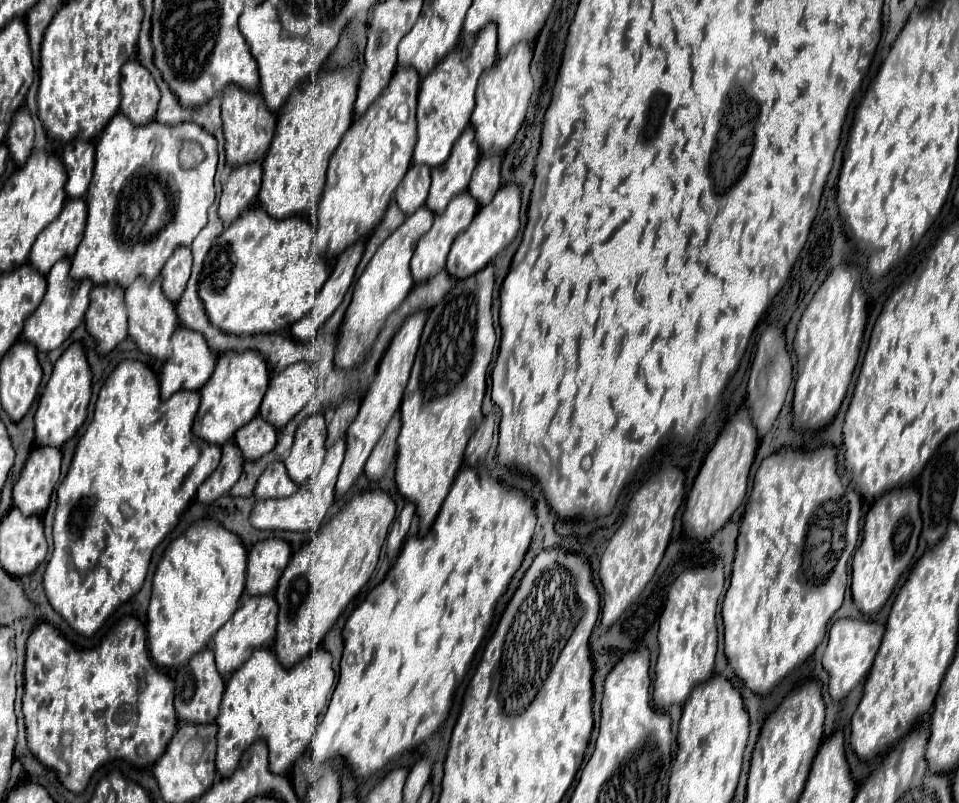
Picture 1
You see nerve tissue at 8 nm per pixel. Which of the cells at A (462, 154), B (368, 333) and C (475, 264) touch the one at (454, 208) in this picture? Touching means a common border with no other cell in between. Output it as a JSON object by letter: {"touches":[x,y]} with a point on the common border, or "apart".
{"A":{"touches":[450,200]},"B":{"touches":[415,247]},"C":{"touches":[457,235]}}

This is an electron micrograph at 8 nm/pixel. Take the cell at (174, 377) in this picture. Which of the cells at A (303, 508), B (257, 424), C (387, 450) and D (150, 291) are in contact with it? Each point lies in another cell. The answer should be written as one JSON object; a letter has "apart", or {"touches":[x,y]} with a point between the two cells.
{"A":"apart","B":"apart","C":"apart","D":{"touches":[169,344]}}

